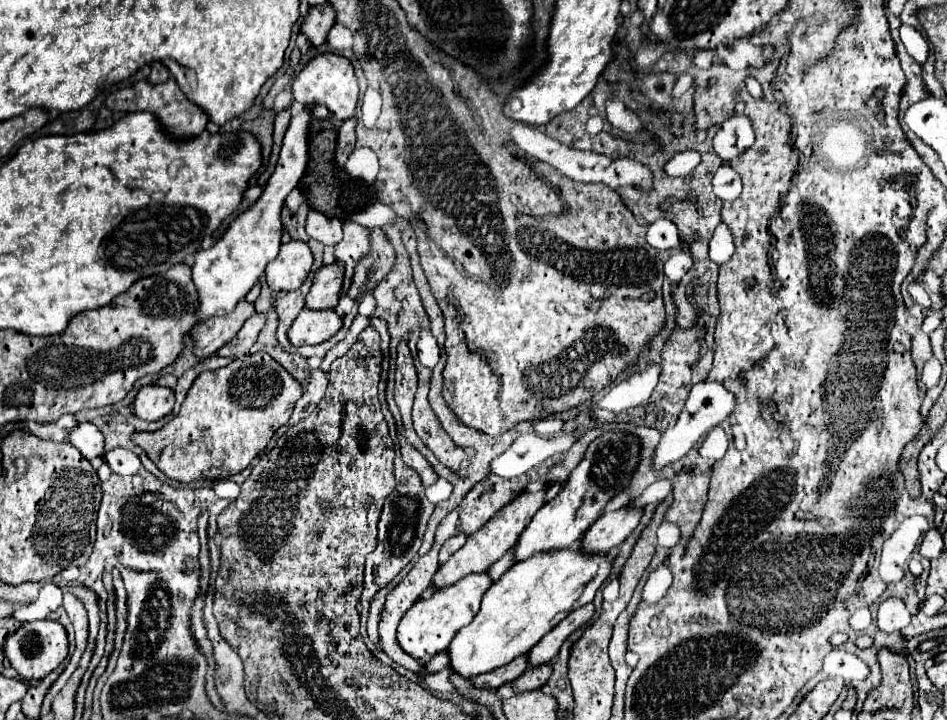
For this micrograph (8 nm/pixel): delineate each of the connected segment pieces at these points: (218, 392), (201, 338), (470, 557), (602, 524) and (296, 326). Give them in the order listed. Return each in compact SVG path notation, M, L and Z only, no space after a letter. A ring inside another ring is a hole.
M249 354L249 358L233 360L225 368L199 374L193 386L189 388L179 414L171 422L167 422L157 432L135 432L131 440L139 448L143 448L145 454L157 464L157 468L171 480L193 482L229 478L245 470L251 464L251 460L265 450L275 430L291 418L291 410L295 402L301 398L301 394L301 384L291 374L287 374L287 370L279 366L279 362L275 362L269 354Z
M241 300L235 306L233 314L227 314L225 318L211 318L209 322L201 322L201 324L193 326L189 336L195 342L195 348L193 348L195 356L199 360L203 360L203 358L209 358L211 354L215 354L221 346L225 346L229 340L233 340L237 336L243 322L253 312L255 312L255 306Z
M545 490L531 492L531 494L519 494L513 502L503 506L483 528L479 528L475 534L467 538L461 550L457 550L443 566L439 566L439 570L433 576L433 588L443 590L455 584L457 580L465 578L467 574L487 572L489 566L497 562L497 558L501 558L507 550L513 548L513 542L517 542L517 534L521 534L521 530L525 528L525 522L529 522L529 518L533 518L533 514L543 506L543 496L545 496Z
M619 508L607 512L587 528L581 538L579 550L585 554L607 554L617 548L641 520L641 508Z
M303 308L295 322L291 324L287 338L291 346L307 346L307 344L321 344L329 340L337 330L341 328L341 318L337 312L321 310L321 312L309 312Z

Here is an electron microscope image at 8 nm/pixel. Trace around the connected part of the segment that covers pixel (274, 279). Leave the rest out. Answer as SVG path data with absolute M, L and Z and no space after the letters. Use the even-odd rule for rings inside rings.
M293 240L289 244L281 244L279 256L271 260L265 268L267 286L273 292L297 290L305 282L311 264L313 264L313 254L309 246Z

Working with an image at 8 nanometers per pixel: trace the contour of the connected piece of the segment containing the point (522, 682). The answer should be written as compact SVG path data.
M543 664L543 666L535 666L535 668L527 668L525 674L521 674L517 680L511 682L511 688L515 694L523 694L523 692L533 692L539 690L547 678L549 678L549 670L551 664Z

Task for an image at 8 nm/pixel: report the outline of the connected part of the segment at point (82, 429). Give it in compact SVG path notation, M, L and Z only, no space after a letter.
M81 422L77 424L67 440L87 458L87 460L93 460L97 456L103 454L103 434L99 432L99 428L93 424L93 422Z

